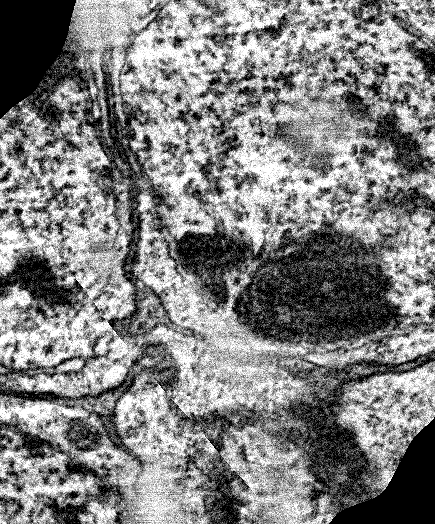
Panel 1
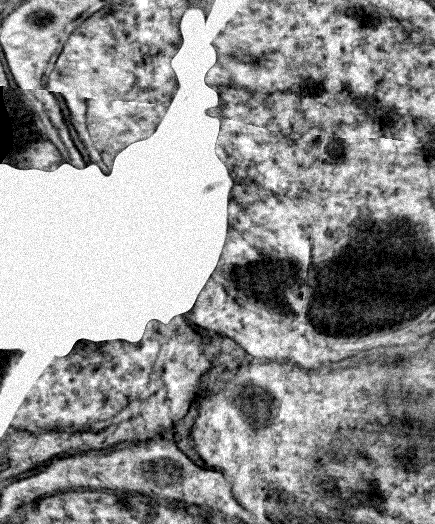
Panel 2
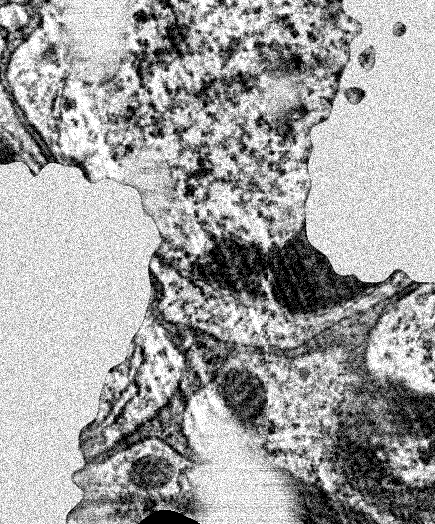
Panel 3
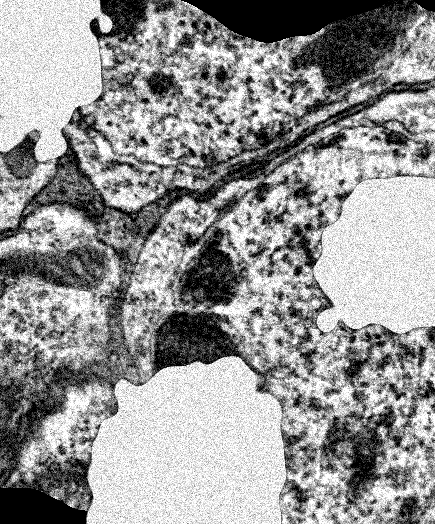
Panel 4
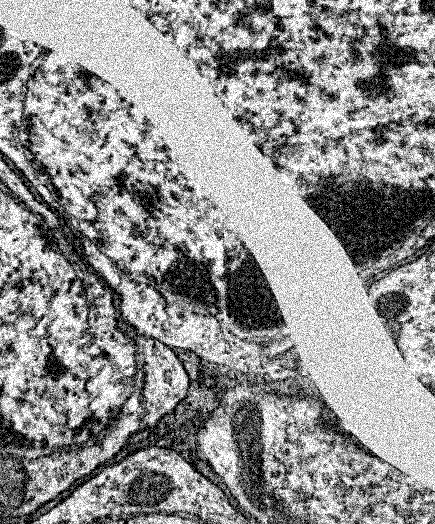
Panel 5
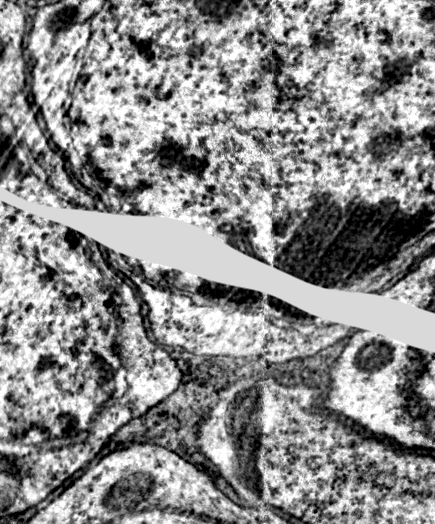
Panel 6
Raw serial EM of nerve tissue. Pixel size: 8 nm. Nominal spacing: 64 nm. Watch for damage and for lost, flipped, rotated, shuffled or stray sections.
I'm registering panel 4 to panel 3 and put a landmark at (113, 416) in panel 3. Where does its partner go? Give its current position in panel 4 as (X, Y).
(83, 134)

